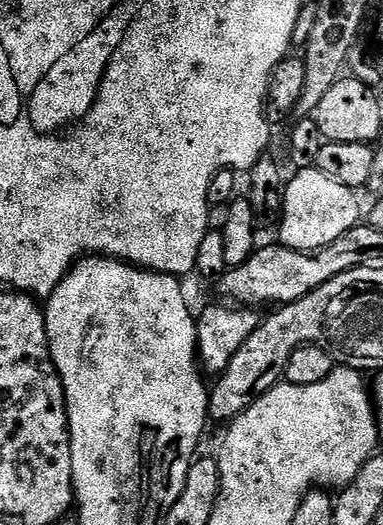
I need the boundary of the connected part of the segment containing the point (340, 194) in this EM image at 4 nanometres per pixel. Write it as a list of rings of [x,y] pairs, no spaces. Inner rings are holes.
[[[316,166],[300,169],[296,175],[285,185],[285,209],[279,221],[280,243],[300,252],[316,252],[358,227],[358,193],[354,189],[339,186],[335,178],[327,178],[327,174],[320,172]]]

